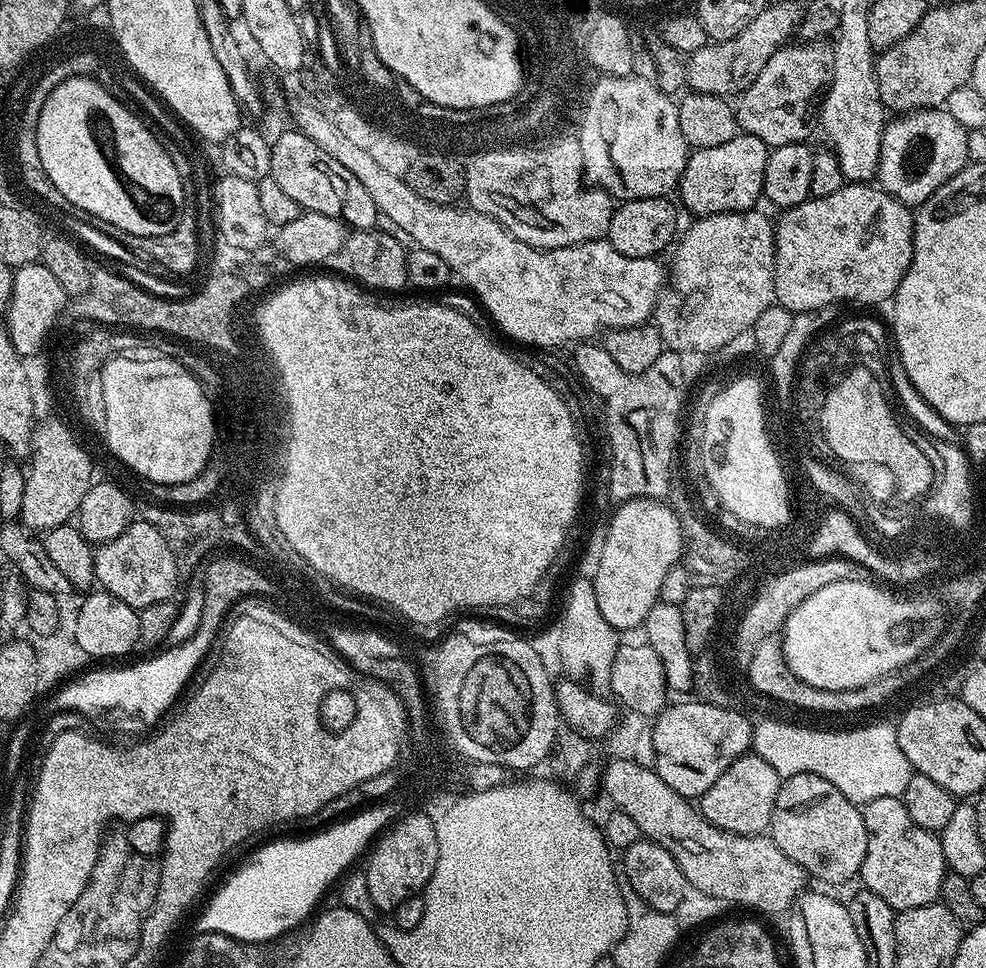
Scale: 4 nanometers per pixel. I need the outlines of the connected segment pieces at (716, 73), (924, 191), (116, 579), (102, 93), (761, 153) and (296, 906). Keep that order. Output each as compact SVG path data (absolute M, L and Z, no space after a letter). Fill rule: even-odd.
M775 6L762 9L758 18L754 18L754 22L750 22L750 26L743 28L734 38L703 44L697 52L687 57L687 87L694 92L705 92L725 98L735 97L752 83L762 66L770 62L770 54L785 47L793 39L797 28L798 12L796 16L794 9Z
M943 107L920 108L917 112L906 112L892 119L885 123L884 133L882 134L880 165L876 171L878 184L896 200L898 200L898 194L900 194L900 200L906 198L907 205L919 206L926 202L926 198L930 198L930 194L934 194L934 190L938 186L942 186L950 178L954 178L954 174L958 174L964 169L965 164L969 163L968 151L966 150L969 129L963 128ZM924 126L928 126L928 138L936 144L934 146L932 170L928 170L928 176L920 178L920 184L902 182L904 178L902 178L902 170L900 170L900 160L902 160L908 144L914 140L914 136L922 134Z
M143 518L133 519L126 531L118 534L118 538L99 545L95 553L96 584L103 591L114 594L114 598L126 602L126 606L141 610L176 596L178 577L174 554L160 531L153 524L147 524Z
M92 76L66 78L54 90L50 98L40 105L40 116L36 127L36 145L42 169L46 170L50 182L74 209L81 208L92 216L97 216L101 225L113 224L120 231L136 235L157 235L176 224L176 212L180 212L180 180L168 164L168 156L163 157L156 140L144 132L143 119L135 116L119 95L111 96L100 80Z
M737 134L723 146L697 148L689 155L686 170L678 185L679 203L689 208L693 217L713 216L719 212L747 212L761 203L769 146L762 138Z
M380 802L369 806L347 820L317 831L317 836L308 836L305 840L276 840L266 845L213 894L212 901L197 918L196 928L201 933L221 932L236 940L260 944L290 931L304 919L307 921L324 891L349 871L348 863L389 827L393 816L386 805Z

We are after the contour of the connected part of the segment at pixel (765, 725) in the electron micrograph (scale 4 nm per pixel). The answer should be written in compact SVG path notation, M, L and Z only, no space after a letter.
M764 720L752 729L751 751L766 758L766 762L774 766L781 778L803 772L826 778L826 782L838 786L838 790L842 790L842 794L846 794L846 798L857 806L869 804L874 798L903 797L906 782L910 782L914 771L912 763L906 758L906 754L902 754L896 739L876 740L876 728L872 724L865 728L852 728L849 732L819 732L816 728L799 728L798 725L787 724L784 720Z

